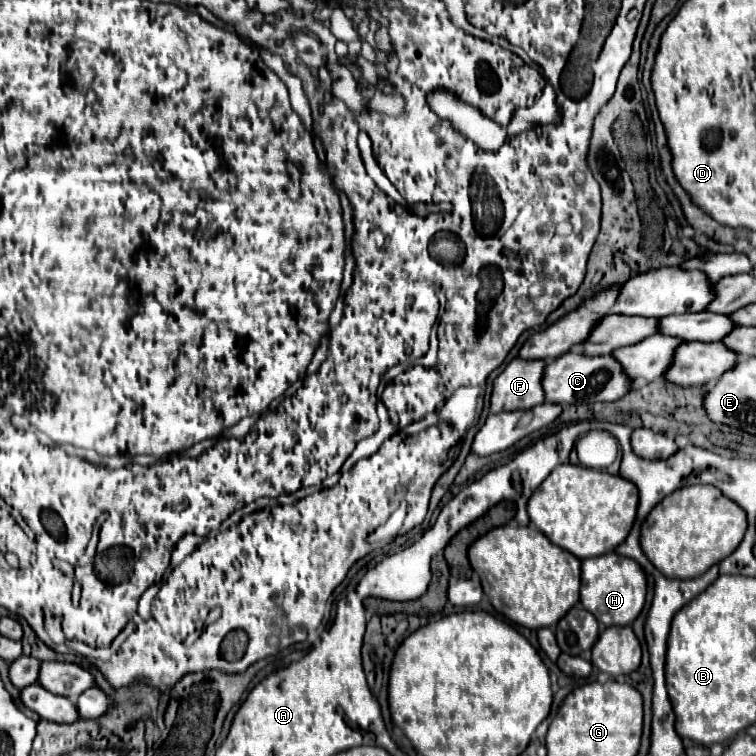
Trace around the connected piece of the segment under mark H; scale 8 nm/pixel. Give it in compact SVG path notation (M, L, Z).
M607 553L591 559L583 559L581 575L581 603L591 611L599 623L611 625L631 625L643 611L647 599L647 575L639 563L619 553Z

